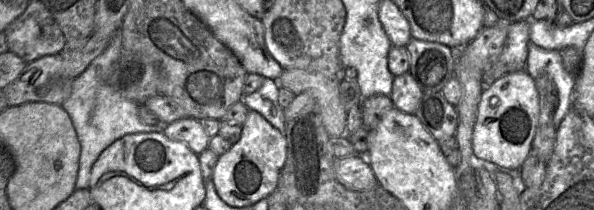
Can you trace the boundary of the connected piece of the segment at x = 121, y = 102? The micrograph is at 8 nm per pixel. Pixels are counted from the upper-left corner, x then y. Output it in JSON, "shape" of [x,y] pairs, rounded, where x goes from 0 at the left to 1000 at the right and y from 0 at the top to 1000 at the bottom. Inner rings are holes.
{"shape":[[[202,138],[121,376],[120,438],[103,510],[113,533],[135,681],[135,757],[126,905],[148,900],[153,805],[168,733],[199,662],[217,638],[274,633],[279,595],[268,571],[261,600],[236,576],[232,490],[207,462],[178,395],[180,333],[202,267]]]}

